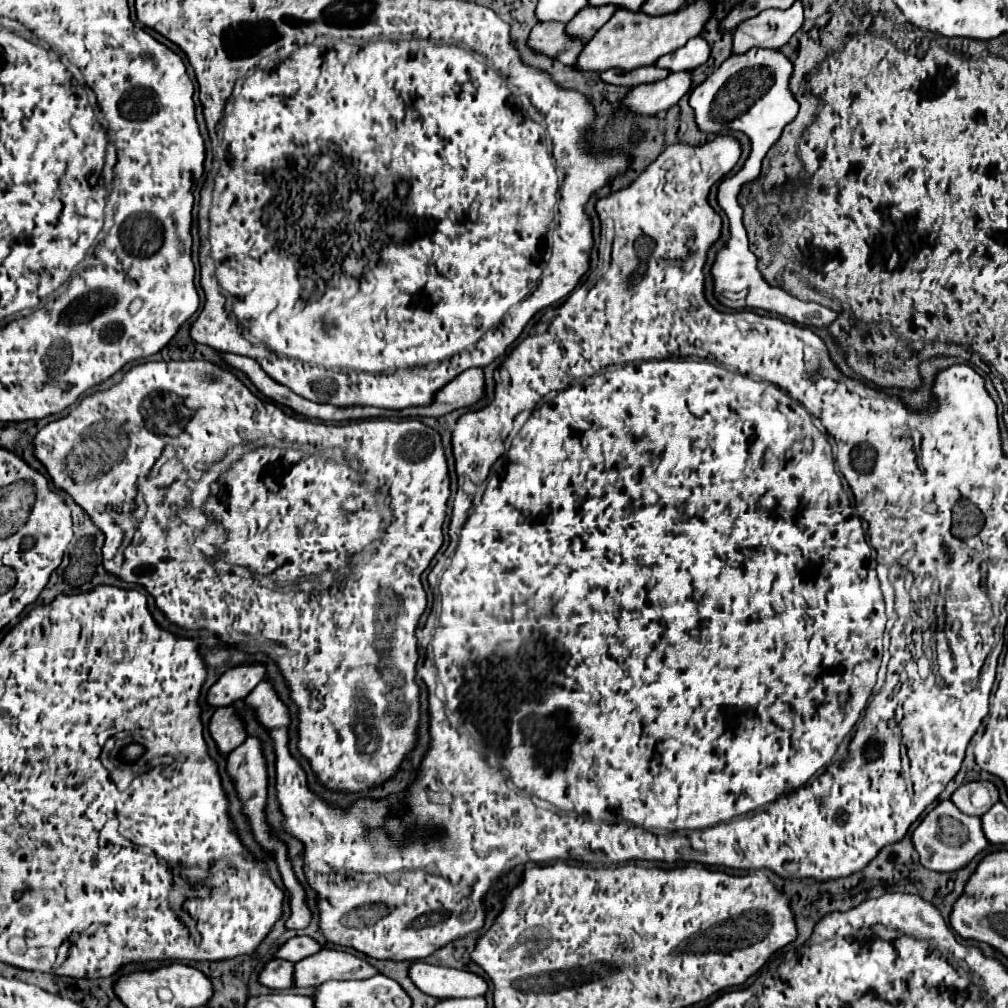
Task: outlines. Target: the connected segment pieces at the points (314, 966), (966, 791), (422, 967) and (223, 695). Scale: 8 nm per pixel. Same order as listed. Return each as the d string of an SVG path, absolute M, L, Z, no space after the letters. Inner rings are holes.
M323 949L315 955L305 957L305 961L295 963L293 985L295 987L317 987L325 981L349 981L349 979L369 979L377 975L365 959L337 949Z
M973 781L961 785L953 795L951 801L967 815L981 817L991 809L993 803L999 801L997 787L991 781Z
M409 961L409 979L419 991L437 999L457 999L457 997L479 997L485 995L487 983L469 973L449 967L427 965L421 961Z
M243 665L233 667L207 691L207 703L213 707L229 707L231 703L245 699L251 689L263 679L263 665Z

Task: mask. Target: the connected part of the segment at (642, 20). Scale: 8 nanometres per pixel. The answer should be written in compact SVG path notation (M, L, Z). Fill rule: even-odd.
M697 1L693 5L681 7L679 11L663 17L651 17L641 11L625 13L625 9L617 9L613 17L597 31L597 35L583 47L575 67L581 69L583 73L591 73L591 71L603 73L609 69L633 71L637 67L653 65L661 55L673 53L675 49L683 47L689 39L697 37L705 21L709 21L709 13L713 13L713 9L709 9L705 1Z

